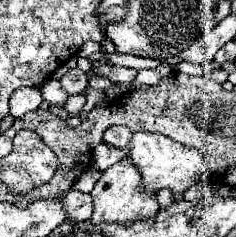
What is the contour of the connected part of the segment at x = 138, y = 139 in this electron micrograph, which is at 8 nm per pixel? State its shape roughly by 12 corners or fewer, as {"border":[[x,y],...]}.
{"border":[[134,133],[126,155],[142,191],[184,193],[202,155],[164,135]]}

